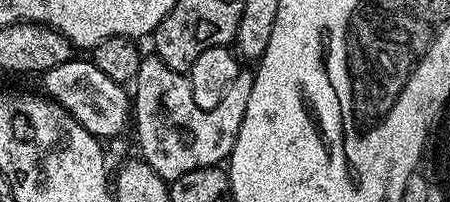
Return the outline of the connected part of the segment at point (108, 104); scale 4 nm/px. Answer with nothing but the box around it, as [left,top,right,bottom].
[41,59,133,139]

